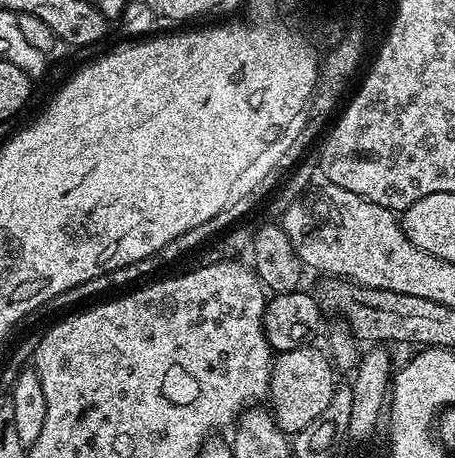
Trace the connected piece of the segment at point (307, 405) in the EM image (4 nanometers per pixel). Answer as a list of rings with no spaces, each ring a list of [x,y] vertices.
[[[307,343],[297,349],[281,352],[272,365],[272,382],[268,384],[272,401],[270,412],[276,419],[277,428],[285,435],[295,435],[317,421],[338,388],[337,374],[329,354],[323,348],[311,347]]]

